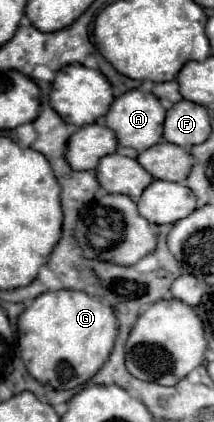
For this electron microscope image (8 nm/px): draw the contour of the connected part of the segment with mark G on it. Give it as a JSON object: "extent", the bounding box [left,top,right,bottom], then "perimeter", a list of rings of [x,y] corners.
{"extent":[18,289,118,389],"perimeter":[[[72,289],[38,295],[18,317],[22,361],[36,381],[48,383],[54,389],[74,389],[94,377],[108,359],[116,333],[118,325],[112,307],[84,291]]]}

